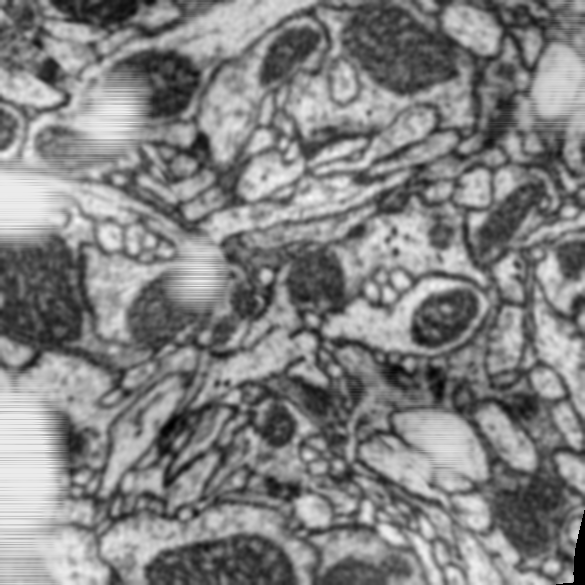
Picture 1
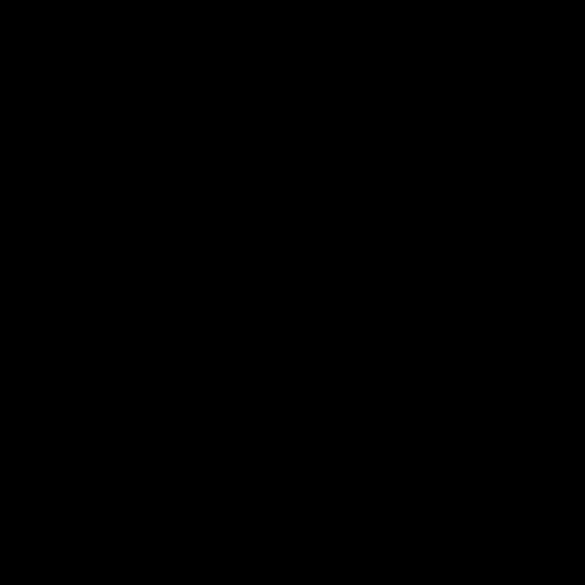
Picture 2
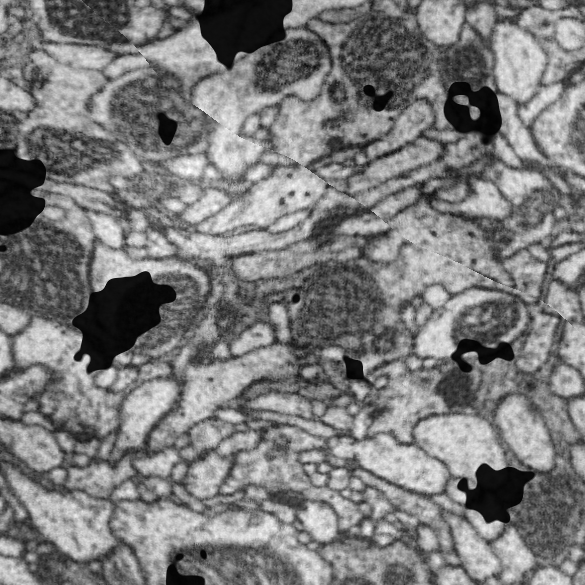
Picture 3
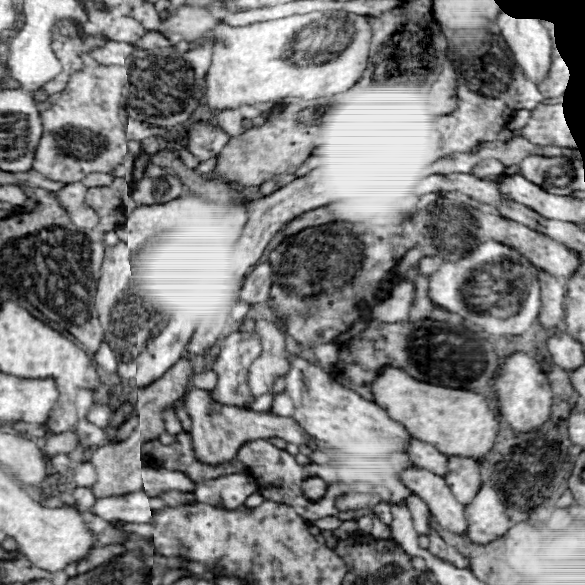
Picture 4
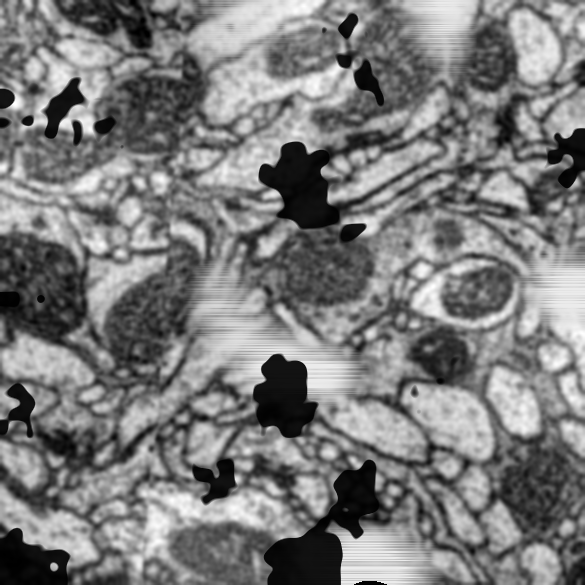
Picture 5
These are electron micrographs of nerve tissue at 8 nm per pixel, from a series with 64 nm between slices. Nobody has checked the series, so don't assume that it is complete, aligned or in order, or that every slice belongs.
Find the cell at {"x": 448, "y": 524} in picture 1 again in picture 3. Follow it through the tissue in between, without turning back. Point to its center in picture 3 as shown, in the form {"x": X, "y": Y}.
{"x": 413, "y": 503}

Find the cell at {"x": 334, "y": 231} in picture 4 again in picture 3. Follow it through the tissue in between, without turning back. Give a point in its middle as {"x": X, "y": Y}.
{"x": 349, "y": 306}

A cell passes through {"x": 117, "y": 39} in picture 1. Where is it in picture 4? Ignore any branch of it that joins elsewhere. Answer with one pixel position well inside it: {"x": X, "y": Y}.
{"x": 153, "y": 39}

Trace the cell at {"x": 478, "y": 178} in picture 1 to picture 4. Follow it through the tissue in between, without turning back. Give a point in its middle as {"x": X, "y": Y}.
{"x": 552, "y": 207}

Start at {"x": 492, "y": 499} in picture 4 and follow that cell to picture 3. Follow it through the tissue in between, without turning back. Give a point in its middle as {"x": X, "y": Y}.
{"x": 517, "y": 561}

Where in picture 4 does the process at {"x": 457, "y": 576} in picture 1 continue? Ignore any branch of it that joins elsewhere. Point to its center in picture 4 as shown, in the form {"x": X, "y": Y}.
{"x": 463, "y": 584}

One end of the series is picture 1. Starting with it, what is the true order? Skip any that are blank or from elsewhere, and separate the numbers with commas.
1, 3, 5, 4

